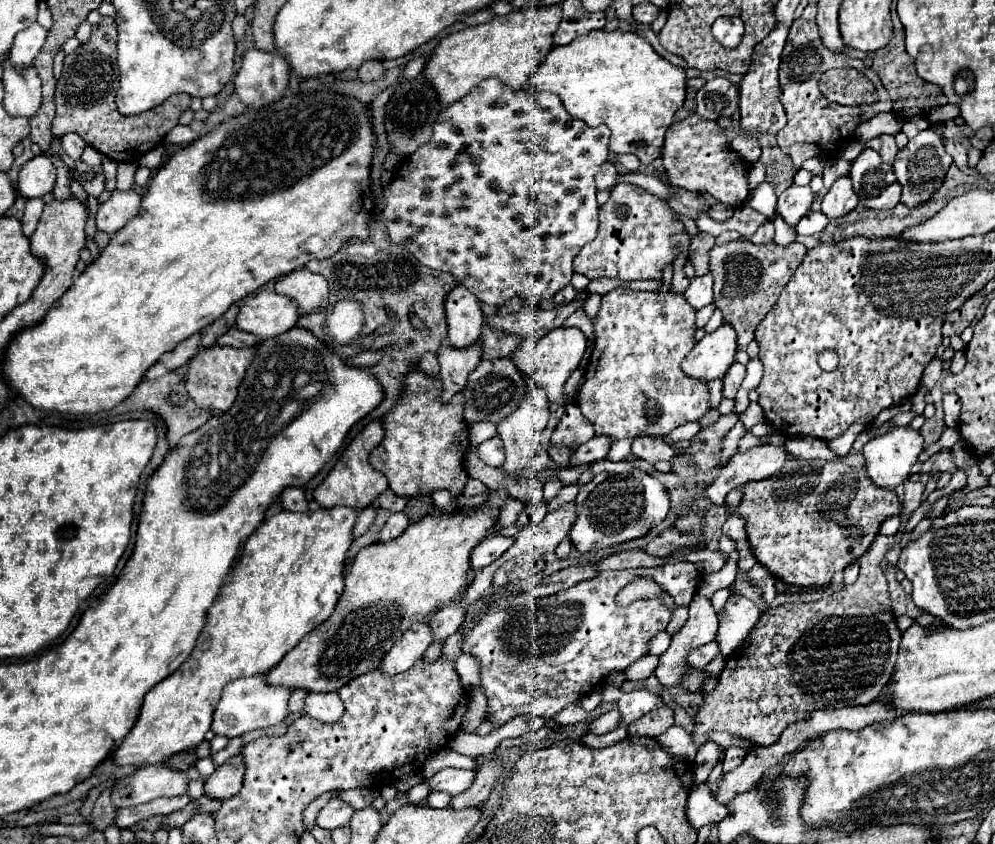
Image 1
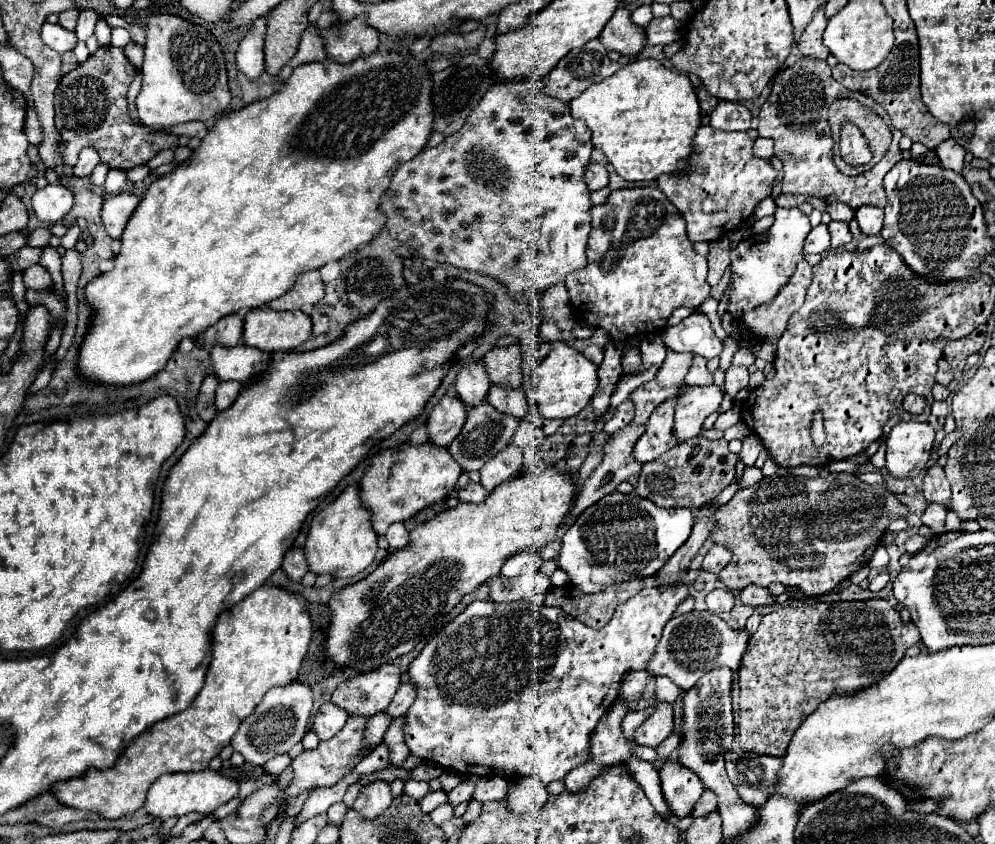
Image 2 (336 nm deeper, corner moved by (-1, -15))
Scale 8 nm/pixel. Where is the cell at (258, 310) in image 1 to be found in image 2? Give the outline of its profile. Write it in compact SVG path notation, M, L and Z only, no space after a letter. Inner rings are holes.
M267 306L247 312L243 326L243 342L263 352L295 350L311 336L311 318L301 312L275 312Z

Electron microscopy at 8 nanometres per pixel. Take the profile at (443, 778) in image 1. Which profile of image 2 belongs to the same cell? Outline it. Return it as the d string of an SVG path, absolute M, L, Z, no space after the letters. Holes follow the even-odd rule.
M487 776L481 778L475 786L473 798L479 802L491 802L491 800L503 800L507 792L507 780L501 776Z

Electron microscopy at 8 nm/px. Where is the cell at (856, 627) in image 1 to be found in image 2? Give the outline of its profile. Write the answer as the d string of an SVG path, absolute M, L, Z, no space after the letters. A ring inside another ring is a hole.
M887 600L867 602L813 602L805 606L779 608L763 616L757 632L749 638L743 662L739 668L741 700L739 700L739 740L743 750L781 758L787 744L805 716L809 716L833 690L861 690L877 682L879 666L895 666L905 650L917 644L919 632L911 622L903 622L899 612Z

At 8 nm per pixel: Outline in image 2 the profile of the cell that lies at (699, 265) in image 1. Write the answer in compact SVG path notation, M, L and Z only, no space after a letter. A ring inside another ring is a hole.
M727 238L711 242L711 250L709 250L709 256L707 256L707 260L709 260L707 282L711 286L717 286L723 272L729 268L729 250L731 250L731 246L729 246Z

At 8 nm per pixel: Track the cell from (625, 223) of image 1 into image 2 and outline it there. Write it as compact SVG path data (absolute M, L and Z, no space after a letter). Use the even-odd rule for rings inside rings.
M647 186L615 190L603 204L591 206L589 214L591 234L587 244L587 266L565 280L571 298L571 314L577 324L603 328L609 338L627 342L631 336L647 336L663 330L675 308L687 306L697 310L701 302L711 296L711 286L707 284L707 258L695 252L693 242L687 238L681 212L677 212L663 192Z

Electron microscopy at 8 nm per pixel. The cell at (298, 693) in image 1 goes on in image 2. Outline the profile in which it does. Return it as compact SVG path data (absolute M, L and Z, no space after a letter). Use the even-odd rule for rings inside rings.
M385 664L373 672L353 676L339 684L331 702L349 714L371 718L389 706L399 684L401 670L395 664Z

